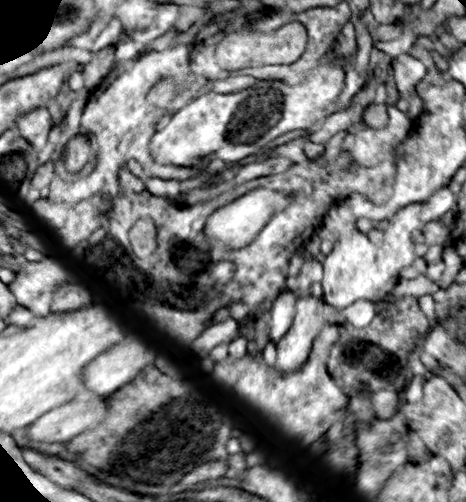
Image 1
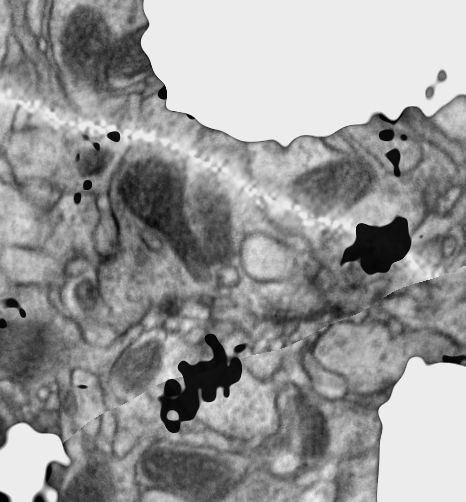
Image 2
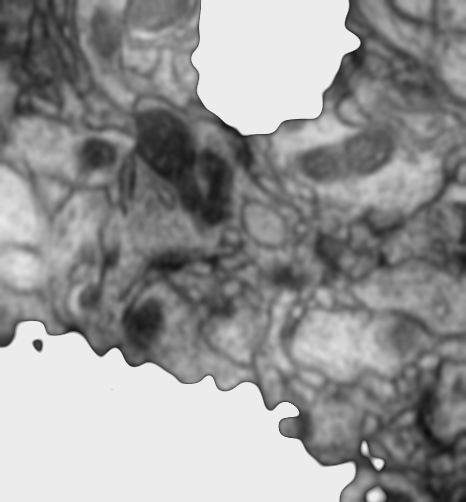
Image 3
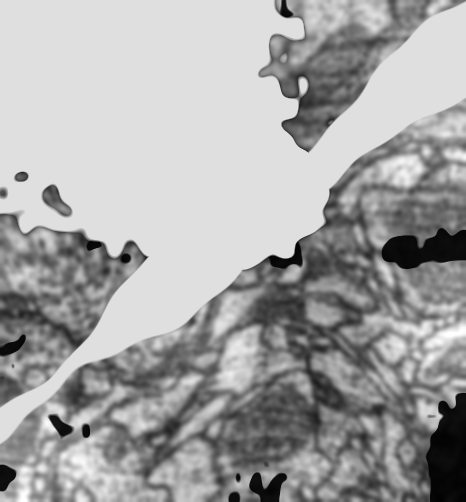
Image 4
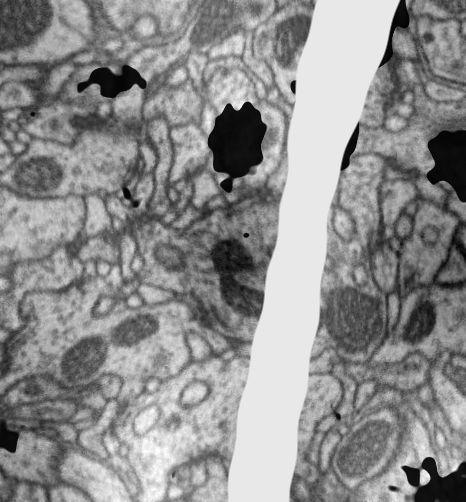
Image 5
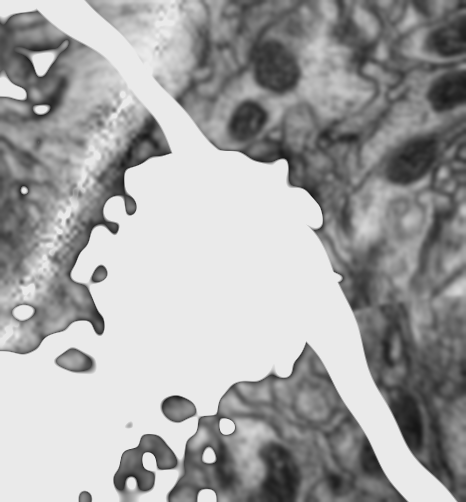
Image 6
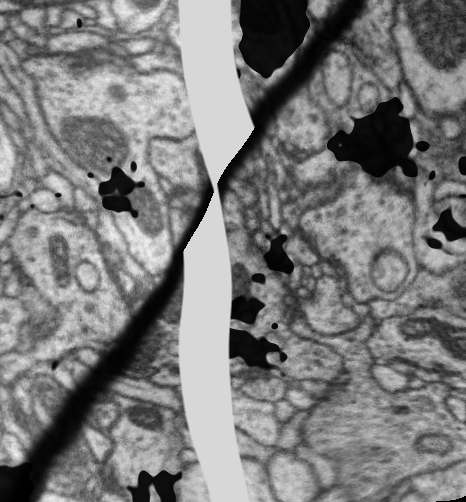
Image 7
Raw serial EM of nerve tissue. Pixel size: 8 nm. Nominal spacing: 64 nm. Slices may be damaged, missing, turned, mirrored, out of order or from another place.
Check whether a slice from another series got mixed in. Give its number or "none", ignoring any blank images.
4

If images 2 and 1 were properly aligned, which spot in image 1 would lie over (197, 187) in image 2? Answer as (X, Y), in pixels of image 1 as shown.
(134, 238)

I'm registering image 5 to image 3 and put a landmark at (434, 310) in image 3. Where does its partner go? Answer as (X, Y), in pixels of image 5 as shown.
(12, 205)

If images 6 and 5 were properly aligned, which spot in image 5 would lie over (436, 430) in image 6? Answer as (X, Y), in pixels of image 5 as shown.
(196, 2)

